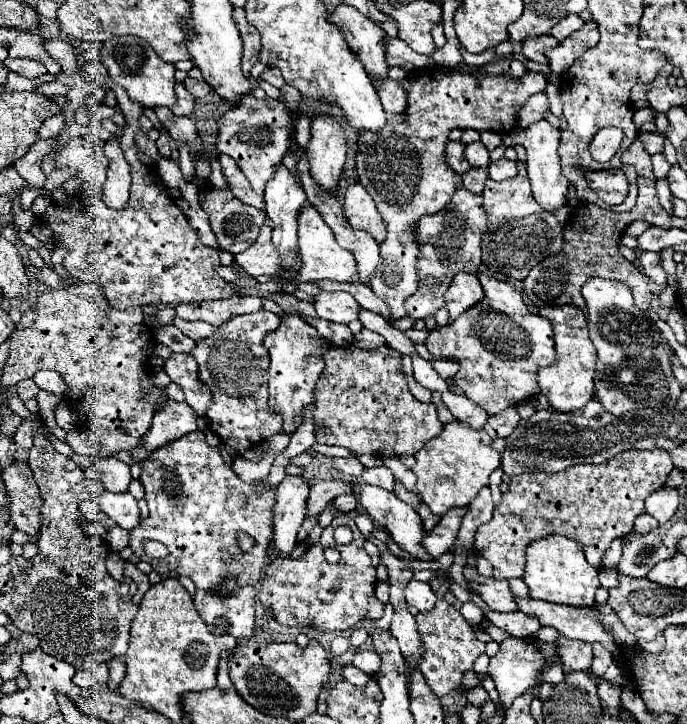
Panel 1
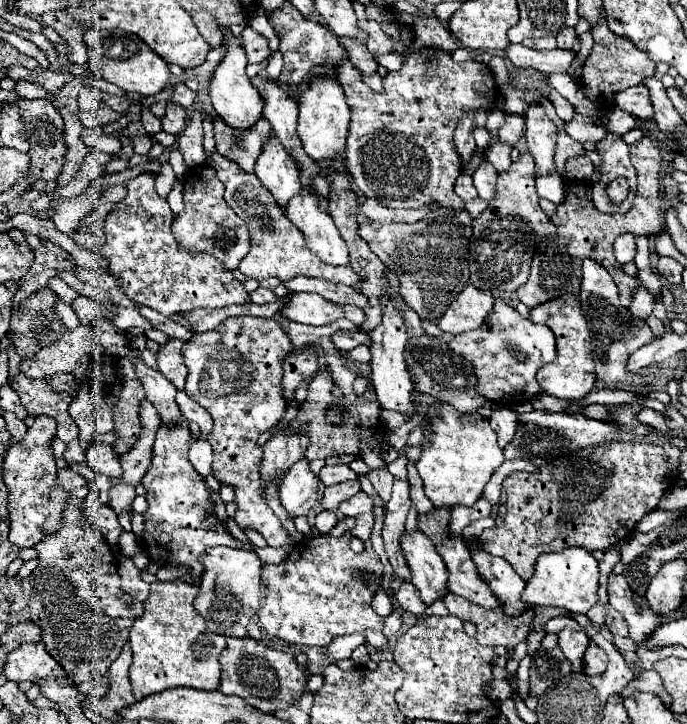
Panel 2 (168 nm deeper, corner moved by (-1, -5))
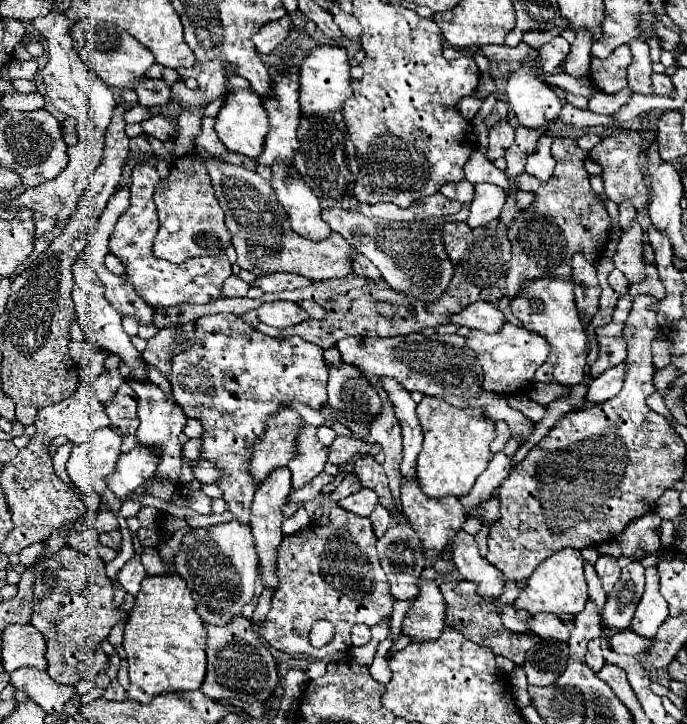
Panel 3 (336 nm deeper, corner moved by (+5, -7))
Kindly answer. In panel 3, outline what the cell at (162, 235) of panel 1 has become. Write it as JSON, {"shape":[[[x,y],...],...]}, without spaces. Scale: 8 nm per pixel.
{"shape":[[[140,163],[132,169],[132,187],[130,187],[130,207],[120,215],[112,237],[110,237],[110,253],[114,253],[122,265],[126,267],[128,281],[136,287],[138,295],[150,305],[156,307],[168,307],[168,305],[180,305],[180,303],[208,303],[218,297],[222,297],[220,289],[226,277],[232,275],[230,261],[226,253],[214,255],[214,257],[194,257],[180,265],[172,265],[168,261],[156,259],[152,255],[152,243],[158,233],[158,213],[156,203],[152,199],[154,189],[158,185],[160,177],[156,173],[156,167],[148,163]]]}

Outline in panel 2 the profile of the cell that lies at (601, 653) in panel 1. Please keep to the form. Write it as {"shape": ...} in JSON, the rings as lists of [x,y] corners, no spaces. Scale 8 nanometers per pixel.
{"shape":[[[590,643],[588,649],[586,649],[586,655],[584,655],[584,673],[586,675],[602,675],[606,671],[606,663],[608,663],[608,657],[604,653],[602,647],[598,647],[596,643]]]}

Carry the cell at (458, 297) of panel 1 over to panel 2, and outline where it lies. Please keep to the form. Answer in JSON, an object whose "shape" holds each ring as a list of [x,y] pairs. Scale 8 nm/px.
{"shape":[[[466,283],[464,291],[460,291],[460,297],[456,297],[450,303],[448,311],[438,319],[438,327],[450,335],[472,331],[480,327],[480,323],[492,309],[492,303],[492,293],[482,291],[472,283]]]}

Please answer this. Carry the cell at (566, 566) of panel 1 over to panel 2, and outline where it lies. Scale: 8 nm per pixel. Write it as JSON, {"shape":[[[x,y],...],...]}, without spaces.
{"shape":[[[568,547],[560,553],[544,553],[536,561],[536,571],[526,583],[522,601],[540,607],[564,607],[572,613],[588,613],[588,609],[596,603],[598,579],[598,561],[582,547]]]}

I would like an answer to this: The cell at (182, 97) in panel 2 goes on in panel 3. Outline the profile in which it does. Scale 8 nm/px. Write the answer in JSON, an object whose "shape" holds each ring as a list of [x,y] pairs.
{"shape":[[[144,79],[134,85],[134,91],[138,93],[138,103],[146,107],[158,107],[172,101],[170,85],[166,85],[162,79]]]}

